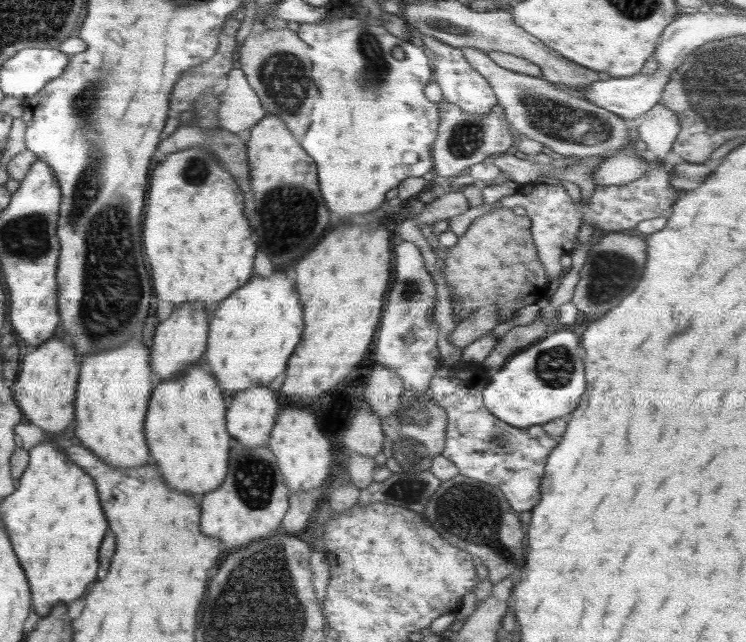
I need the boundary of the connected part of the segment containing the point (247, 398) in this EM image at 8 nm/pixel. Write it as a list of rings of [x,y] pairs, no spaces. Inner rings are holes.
[[[254,386],[254,388],[239,389],[228,401],[226,411],[228,434],[238,440],[242,446],[252,450],[266,446],[282,408],[278,393],[268,386]]]

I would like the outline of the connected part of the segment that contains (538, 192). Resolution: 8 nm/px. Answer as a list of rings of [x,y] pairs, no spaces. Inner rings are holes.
[[[642,141],[637,143],[634,154],[647,163],[646,172],[637,180],[624,186],[595,186],[592,196],[588,198],[588,203],[582,203],[582,201],[574,203],[561,184],[557,186],[543,182],[525,184],[513,196],[502,197],[494,204],[468,208],[465,214],[450,220],[448,230],[460,238],[476,218],[489,214],[492,209],[496,207],[513,209],[515,206],[523,206],[526,210],[525,216],[531,219],[530,232],[546,274],[550,282],[558,282],[564,274],[562,265],[560,265],[561,256],[570,254],[575,248],[578,230],[584,222],[594,229],[605,231],[606,234],[630,230],[636,228],[640,222],[653,220],[663,213],[668,213],[674,202],[678,200],[681,193],[670,185],[672,178],[670,174],[675,172],[675,166],[666,168],[665,162],[663,164],[657,160],[656,156],[652,156],[646,143]]]

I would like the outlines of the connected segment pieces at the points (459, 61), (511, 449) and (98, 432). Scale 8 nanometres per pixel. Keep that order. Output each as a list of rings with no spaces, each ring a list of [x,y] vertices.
[[[420,34],[422,42],[434,52],[436,59],[433,61],[434,80],[440,86],[443,92],[443,98],[446,101],[458,105],[463,111],[468,111],[474,115],[486,115],[490,113],[490,109],[497,104],[496,95],[492,87],[477,70],[470,66],[470,62],[466,60],[466,56],[462,54],[460,47],[448,46],[432,36]]]
[[[460,363],[446,376],[434,374],[432,377],[430,394],[440,407],[446,409],[448,419],[441,455],[458,467],[460,475],[497,486],[514,512],[531,511],[540,501],[540,481],[544,477],[548,455],[558,439],[546,434],[542,425],[516,428],[490,413],[482,400],[482,390],[490,378],[481,363]]]
[[[130,340],[128,344],[124,344],[122,348],[116,348],[116,350],[110,350],[110,352],[102,352],[102,354],[96,354],[96,356],[82,356],[79,360],[80,370],[75,398],[75,419],[76,419],[76,432],[74,434],[82,442],[82,446],[88,448],[92,454],[96,454],[98,458],[102,458],[102,462],[106,462],[108,466],[114,469],[130,469],[138,468],[138,466],[144,466],[150,460],[151,454],[146,444],[146,438],[144,435],[144,421],[146,419],[146,413],[148,412],[148,404],[151,399],[154,388],[159,384],[158,374],[152,372],[152,366],[150,366],[150,349],[146,346],[142,346],[139,340]]]

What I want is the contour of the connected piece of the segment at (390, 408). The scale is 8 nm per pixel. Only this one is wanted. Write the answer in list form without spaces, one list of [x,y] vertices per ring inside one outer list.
[[[376,363],[365,386],[365,401],[381,419],[396,412],[405,391],[402,377],[388,366]]]

